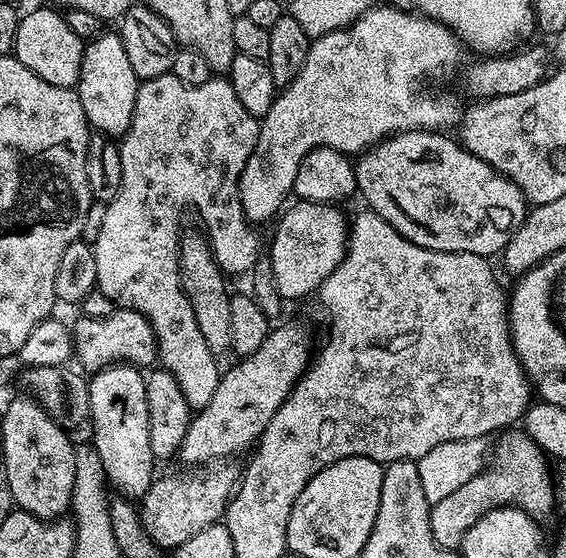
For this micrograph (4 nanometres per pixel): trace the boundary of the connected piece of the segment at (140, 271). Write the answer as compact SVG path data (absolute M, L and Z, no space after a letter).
M166 73L142 82L137 91L137 103L133 107L133 119L129 123L127 132L118 142L119 154L121 155L120 191L115 199L106 204L105 219L101 222L101 235L97 235L97 239L93 243L95 258L97 259L97 287L118 308L132 309L145 315L145 319L151 321L155 338L159 344L159 361L162 368L168 369L173 375L173 379L177 379L177 387L181 387L181 395L185 395L185 403L189 403L192 411L204 409L209 403L209 399L213 399L213 391L217 391L221 368L219 369L220 362L213 355L213 351L209 351L209 343L205 343L205 338L201 335L201 327L197 327L197 315L193 313L191 301L185 295L181 283L181 275L179 274L179 242L181 240L179 220L182 219L186 209L191 209L195 205L200 219L203 220L204 230L202 229L202 232L211 247L211 254L215 256L215 261L224 274L247 273L254 267L255 260L259 257L259 237L255 234L256 226L247 220L245 211L241 207L239 176L241 171L245 171L245 163L249 163L249 155L253 155L253 147L257 143L257 135L259 134L259 123L260 118L249 115L249 111L245 111L245 107L241 107L241 99L237 99L237 91L233 91L231 82L226 76L215 75L212 76L211 80L200 85L190 85L189 83L181 83L181 79L177 79L177 75Z

